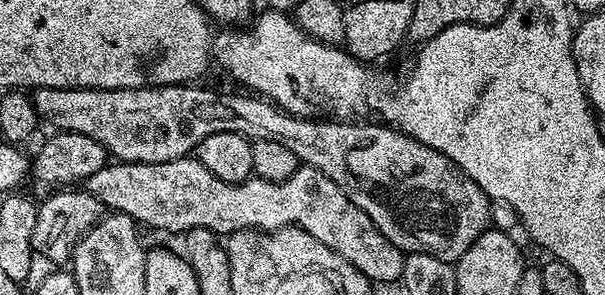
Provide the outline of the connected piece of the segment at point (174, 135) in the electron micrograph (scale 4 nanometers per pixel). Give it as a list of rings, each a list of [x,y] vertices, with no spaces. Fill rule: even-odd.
[[[198,83],[170,84],[160,88],[126,88],[101,90],[100,88],[37,88],[30,93],[40,121],[52,124],[60,132],[85,134],[107,149],[116,161],[125,164],[152,164],[169,162],[190,156],[196,146],[209,134],[241,134],[245,139],[281,142],[281,146],[297,154],[300,165],[315,169],[320,177],[332,180],[338,191],[357,207],[365,210],[369,218],[404,254],[420,252],[448,262],[458,262],[469,246],[491,222],[492,201],[452,160],[437,150],[409,138],[397,128],[379,122],[340,122],[334,118],[304,118],[290,116],[258,94],[214,92],[199,88]]]

